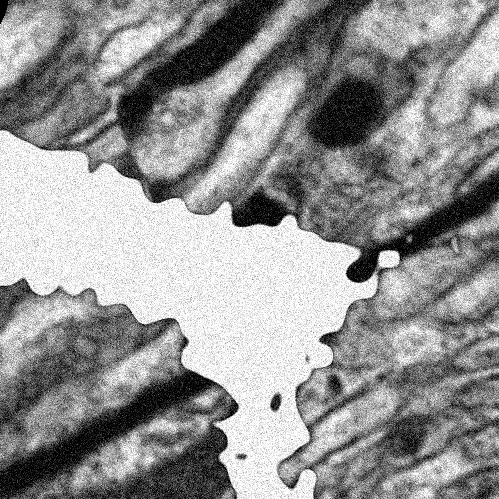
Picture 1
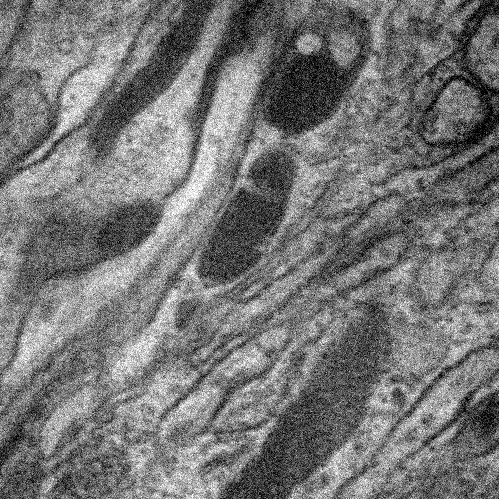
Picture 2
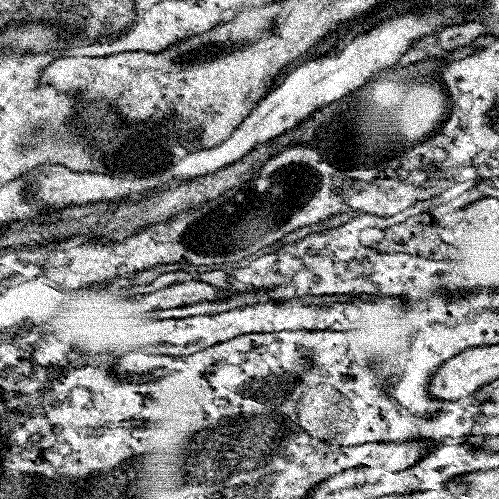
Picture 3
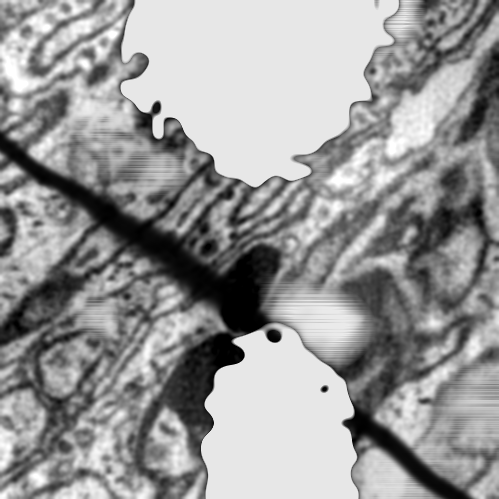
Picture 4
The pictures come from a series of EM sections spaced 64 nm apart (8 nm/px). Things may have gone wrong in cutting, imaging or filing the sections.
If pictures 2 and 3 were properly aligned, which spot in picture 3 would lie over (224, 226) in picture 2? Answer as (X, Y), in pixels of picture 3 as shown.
(222, 208)

